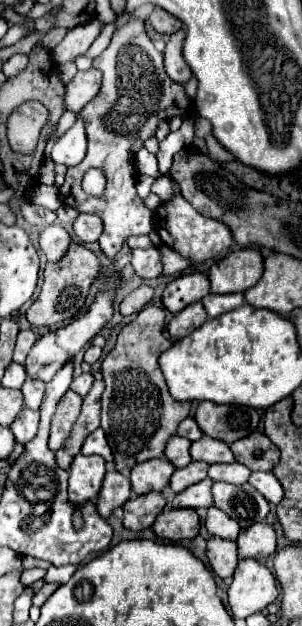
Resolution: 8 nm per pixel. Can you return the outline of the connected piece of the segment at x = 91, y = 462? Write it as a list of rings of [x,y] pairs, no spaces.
[[[75,456],[69,468],[69,500],[73,504],[83,504],[87,500],[95,502],[105,476],[105,460],[101,456]]]

